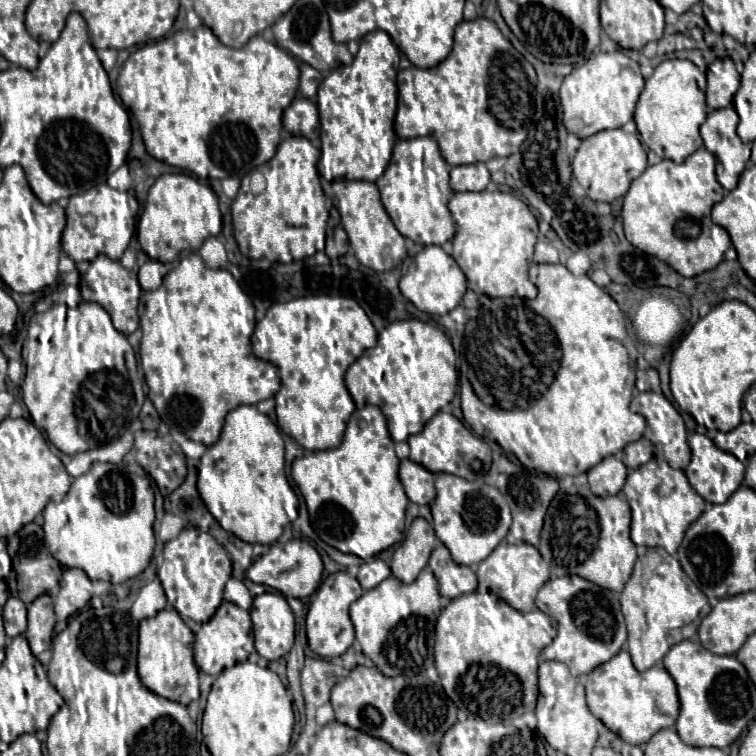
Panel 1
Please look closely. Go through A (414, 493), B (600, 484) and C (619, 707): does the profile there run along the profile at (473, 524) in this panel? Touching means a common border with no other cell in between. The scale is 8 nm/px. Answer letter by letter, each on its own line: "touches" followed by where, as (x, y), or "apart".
A: touches (435, 489)
B: apart
C: apart

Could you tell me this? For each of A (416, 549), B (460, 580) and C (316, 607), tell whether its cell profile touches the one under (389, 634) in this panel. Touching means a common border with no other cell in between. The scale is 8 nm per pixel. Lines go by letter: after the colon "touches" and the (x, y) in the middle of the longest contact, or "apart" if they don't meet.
A: touches (408, 583)
B: touches (437, 583)
C: touches (350, 617)

